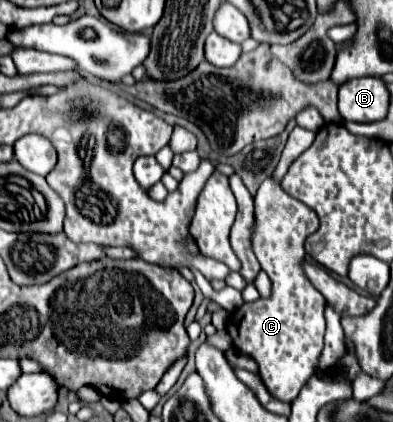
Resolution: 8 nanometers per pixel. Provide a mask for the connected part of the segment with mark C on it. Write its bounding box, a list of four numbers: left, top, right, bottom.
[226,178,326,403]

